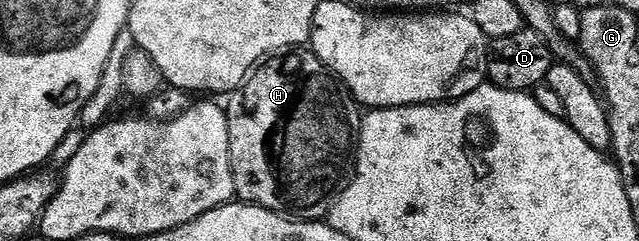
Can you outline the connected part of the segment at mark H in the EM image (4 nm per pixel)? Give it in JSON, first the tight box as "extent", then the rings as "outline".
{"extent":[227,50,362,222],"outline":[[[289,50],[280,58],[269,58],[264,61],[250,75],[249,79],[228,97],[227,115],[229,117],[229,157],[233,171],[233,190],[238,201],[247,204],[257,204],[272,212],[279,212],[282,216],[294,220],[311,220],[321,222],[328,217],[333,209],[333,201],[338,200],[353,181],[353,174],[357,167],[357,144],[361,141],[362,109],[352,95],[343,87],[340,80],[330,72],[329,68],[311,50]]]}

